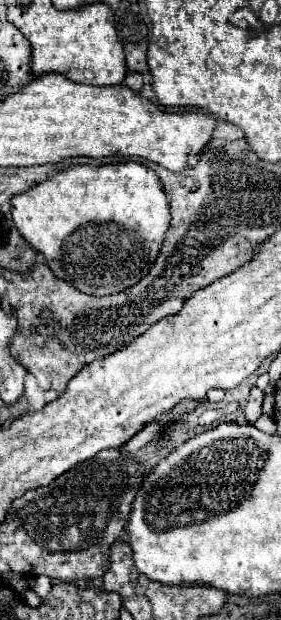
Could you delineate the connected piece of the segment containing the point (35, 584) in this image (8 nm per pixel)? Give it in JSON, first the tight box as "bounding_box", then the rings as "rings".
{"bounding_box":[31,575,51,599],"rings":[[[45,575],[35,577],[35,579],[31,581],[31,589],[33,589],[33,591],[37,591],[41,599],[43,599],[43,597],[47,597],[47,593],[49,593],[49,589],[51,589],[51,585],[49,585],[49,577],[45,577]]]}

